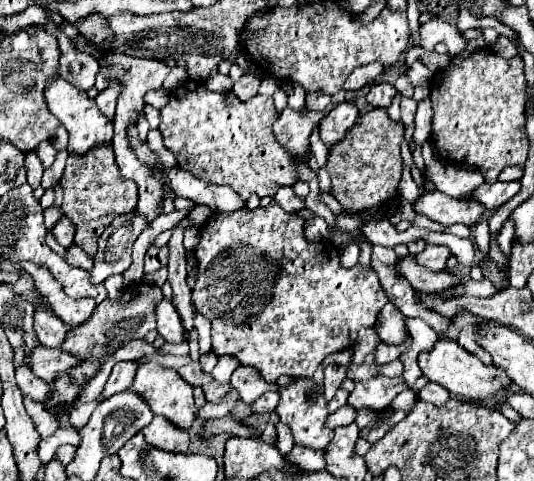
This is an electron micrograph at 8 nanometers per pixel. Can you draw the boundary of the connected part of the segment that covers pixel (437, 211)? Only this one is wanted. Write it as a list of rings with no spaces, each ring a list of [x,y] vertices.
[[[439,190],[435,192],[423,192],[423,196],[413,204],[415,212],[425,214],[427,218],[451,226],[451,224],[465,224],[465,226],[477,226],[483,220],[485,208],[479,206],[475,200],[457,200],[451,198]]]

